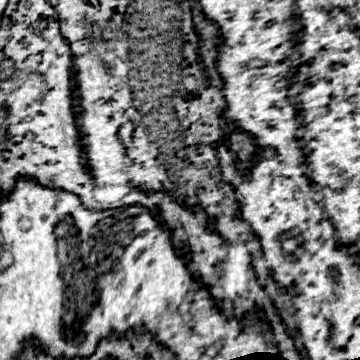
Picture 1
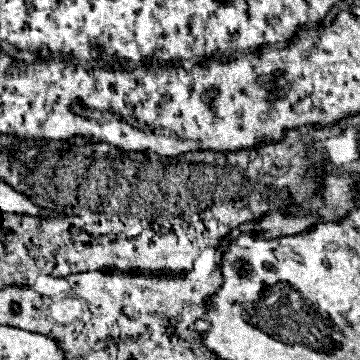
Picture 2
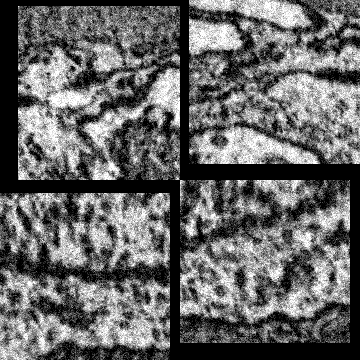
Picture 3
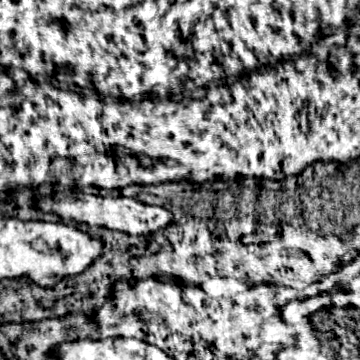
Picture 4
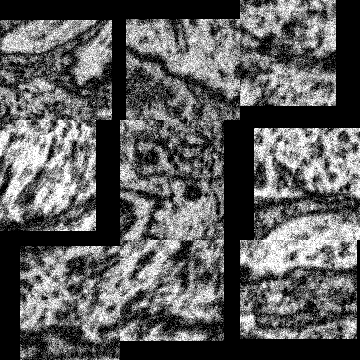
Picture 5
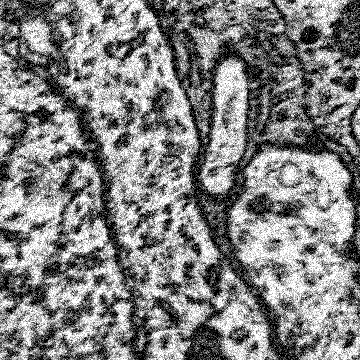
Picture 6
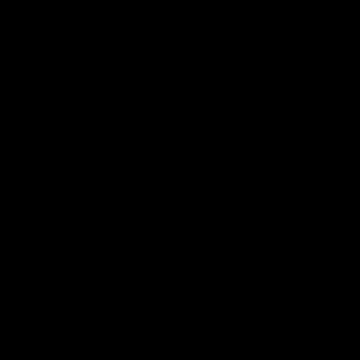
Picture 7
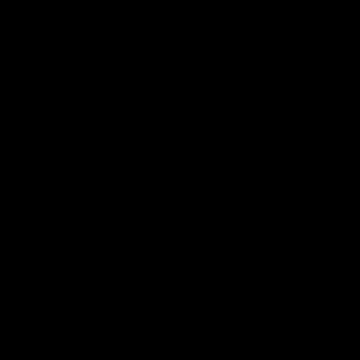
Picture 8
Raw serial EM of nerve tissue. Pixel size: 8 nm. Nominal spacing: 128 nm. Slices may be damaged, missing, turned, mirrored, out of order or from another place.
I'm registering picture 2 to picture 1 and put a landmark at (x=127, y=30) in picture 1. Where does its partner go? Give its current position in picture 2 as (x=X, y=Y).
(x=20, y=196)

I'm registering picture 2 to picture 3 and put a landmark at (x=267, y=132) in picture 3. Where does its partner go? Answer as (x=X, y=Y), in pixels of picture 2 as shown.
(x=77, y=336)

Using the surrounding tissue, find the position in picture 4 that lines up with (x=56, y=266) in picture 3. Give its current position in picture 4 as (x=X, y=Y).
(x=62, y=69)

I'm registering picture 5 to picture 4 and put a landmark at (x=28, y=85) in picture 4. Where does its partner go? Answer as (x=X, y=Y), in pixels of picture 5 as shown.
(x=62, y=218)

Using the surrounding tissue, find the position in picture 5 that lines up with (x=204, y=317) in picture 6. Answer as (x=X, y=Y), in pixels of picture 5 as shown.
(x=84, y=296)

